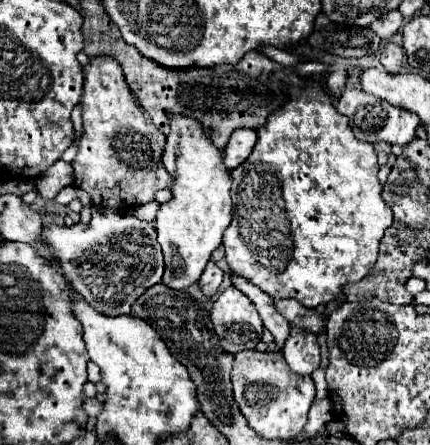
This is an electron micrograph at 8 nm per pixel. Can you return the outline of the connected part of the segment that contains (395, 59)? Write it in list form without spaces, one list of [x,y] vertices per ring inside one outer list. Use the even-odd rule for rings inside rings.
[[[388,42],[388,44],[382,48],[380,62],[382,62],[382,66],[386,68],[386,72],[398,74],[398,72],[400,72],[400,66],[402,66],[402,58],[404,58],[402,46],[398,46],[398,44],[394,44],[394,42]]]

